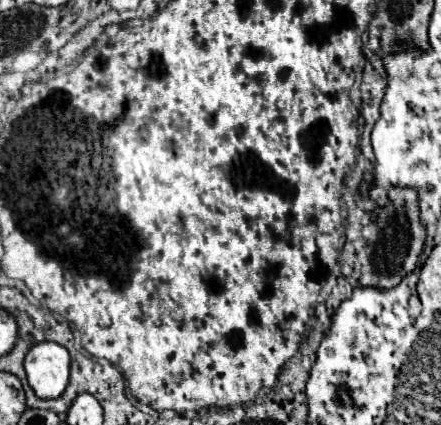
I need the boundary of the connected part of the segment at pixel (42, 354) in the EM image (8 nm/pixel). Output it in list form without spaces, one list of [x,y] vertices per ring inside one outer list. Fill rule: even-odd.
[[[43,341],[25,355],[25,373],[31,389],[41,399],[55,399],[69,383],[69,353],[65,347]]]

